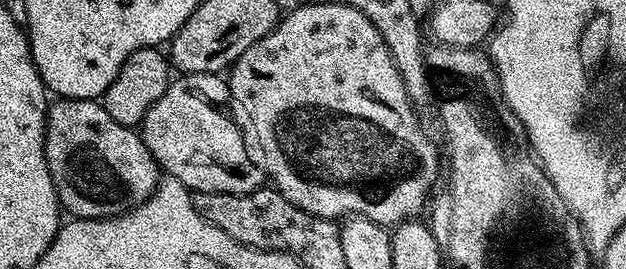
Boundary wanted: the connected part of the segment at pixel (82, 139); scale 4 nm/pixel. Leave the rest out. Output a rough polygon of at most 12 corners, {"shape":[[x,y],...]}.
{"shape":[[95,99],[49,106],[61,208],[111,219],[156,192],[139,130]]}

